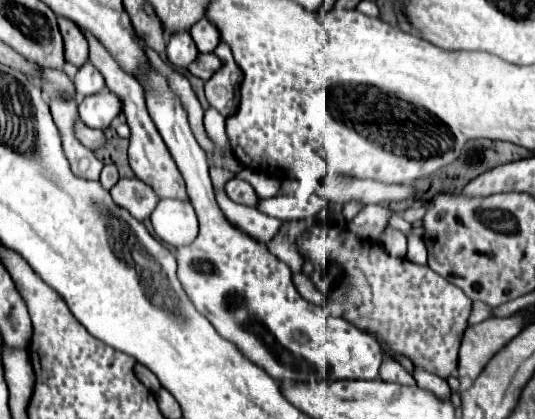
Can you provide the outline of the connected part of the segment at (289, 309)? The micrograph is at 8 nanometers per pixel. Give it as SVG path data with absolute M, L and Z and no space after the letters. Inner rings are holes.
M150 61L142 63L138 67L138 81L144 89L146 95L146 105L152 121L156 123L166 147L170 149L188 189L188 197L196 209L198 221L200 221L200 233L198 237L184 247L176 249L176 259L178 259L178 279L182 283L182 289L186 291L188 299L194 303L194 307L206 315L206 319L214 325L214 329L234 343L238 351L250 359L254 365L262 367L270 377L274 377L278 383L286 381L324 381L324 379L378 379L380 365L384 363L384 351L380 349L378 341L368 335L366 331L358 329L350 321L342 317L334 317L326 313L324 307L314 305L306 301L294 281L292 281L292 271L286 263L282 263L276 255L268 251L268 247L244 231L236 229L222 209L216 203L214 189L208 177L208 159L204 149L198 145L190 123L188 123L188 113L180 101L180 97L174 93L170 87L168 77L164 77Z

